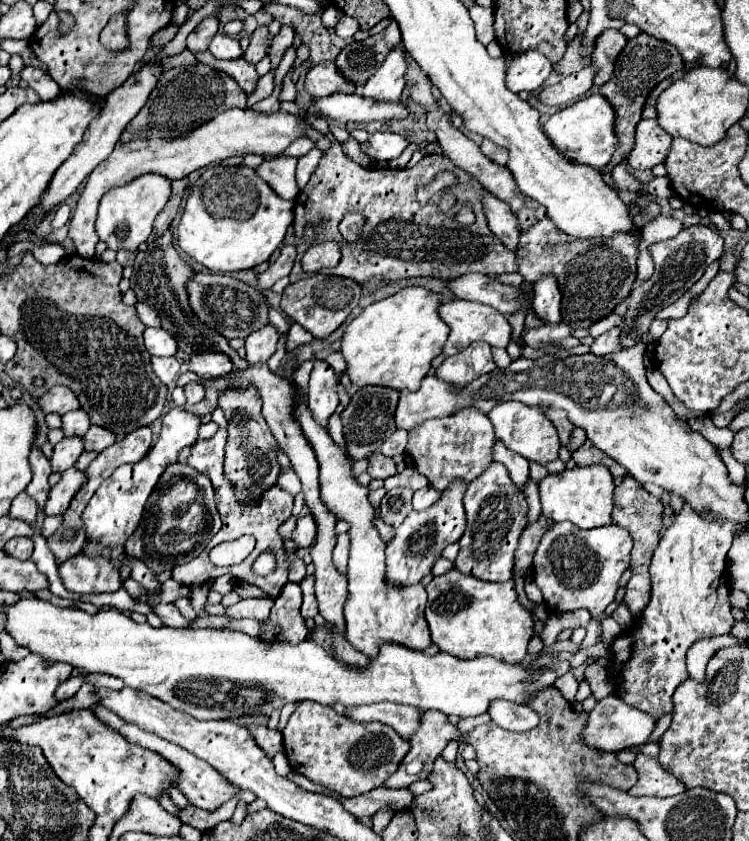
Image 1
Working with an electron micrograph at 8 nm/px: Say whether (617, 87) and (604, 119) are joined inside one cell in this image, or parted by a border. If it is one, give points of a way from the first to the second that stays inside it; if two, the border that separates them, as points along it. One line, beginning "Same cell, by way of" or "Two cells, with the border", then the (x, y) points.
Two cells, with the border (599, 93), (608, 100), (614, 109), (614, 128), (618, 141), (612, 160), (601, 171)

